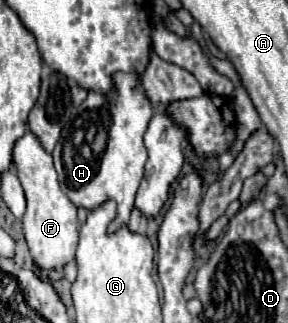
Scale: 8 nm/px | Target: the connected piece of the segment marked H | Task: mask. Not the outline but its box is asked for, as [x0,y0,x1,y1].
[51,73,153,233]

